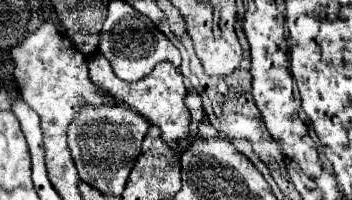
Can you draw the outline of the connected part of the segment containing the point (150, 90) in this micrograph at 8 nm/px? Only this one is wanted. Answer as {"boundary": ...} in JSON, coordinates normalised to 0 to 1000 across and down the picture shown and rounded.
{"boundary":[[[261,270],[250,290],[250,340],[256,340],[261,380],[273,390],[273,420],[284,420],[290,440],[307,440],[318,460],[318,480],[330,480],[330,500],[341,500],[347,520],[392,550],[415,600],[426,600],[426,620],[449,620],[455,650],[460,650],[460,680],[477,720],[506,710],[534,670],[540,560],[534,560],[528,510],[523,510],[534,450],[523,430],[517,370],[483,310],[443,320],[438,360],[426,360],[415,390],[386,400],[386,410],[341,400],[318,360],[318,330],[307,320],[307,300],[295,300],[295,280],[284,280],[284,270]]]}

